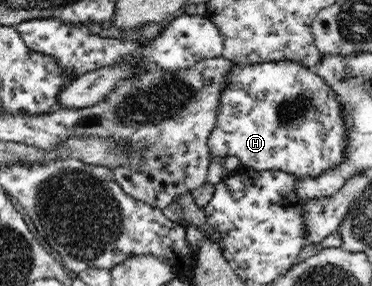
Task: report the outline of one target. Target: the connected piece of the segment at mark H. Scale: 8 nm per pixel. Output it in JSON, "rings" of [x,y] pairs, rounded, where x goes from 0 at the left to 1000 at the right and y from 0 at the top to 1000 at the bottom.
{"rings":[[[790,213],[629,224],[608,252],[605,301],[586,343],[581,434],[556,500],[573,549],[634,549],[656,587],[750,594],[815,626],[887,594],[927,549],[927,427],[903,325],[839,238]]]}

